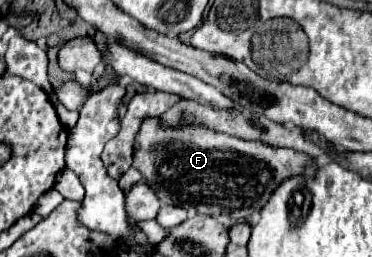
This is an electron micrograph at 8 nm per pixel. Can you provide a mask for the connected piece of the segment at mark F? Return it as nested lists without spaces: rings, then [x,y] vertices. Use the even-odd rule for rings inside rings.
[[[141,92],[135,94],[127,106],[127,114],[123,116],[121,132],[115,140],[135,138],[141,146],[133,154],[133,166],[119,178],[119,188],[127,194],[131,186],[145,182],[155,190],[155,194],[165,204],[197,208],[197,206],[215,206],[223,212],[235,212],[241,208],[251,208],[251,212],[259,210],[267,204],[275,186],[279,186],[285,178],[297,174],[315,174],[317,164],[307,154],[299,154],[287,148],[273,148],[259,142],[245,142],[239,138],[231,138],[225,134],[203,134],[195,136],[195,128],[187,126],[187,130],[177,128],[159,128],[159,116],[171,108],[179,96],[167,92]]]

